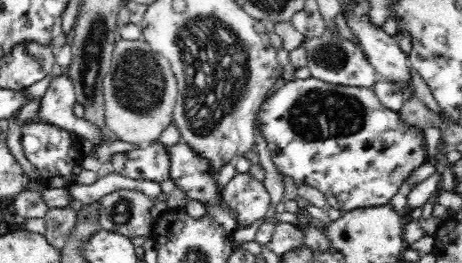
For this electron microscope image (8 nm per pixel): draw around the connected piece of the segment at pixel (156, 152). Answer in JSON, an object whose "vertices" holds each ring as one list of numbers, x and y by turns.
{"vertices":[[153,142,134,150,115,153,111,157,115,173,125,178,147,179,155,182,167,180,169,159,164,145]]}

